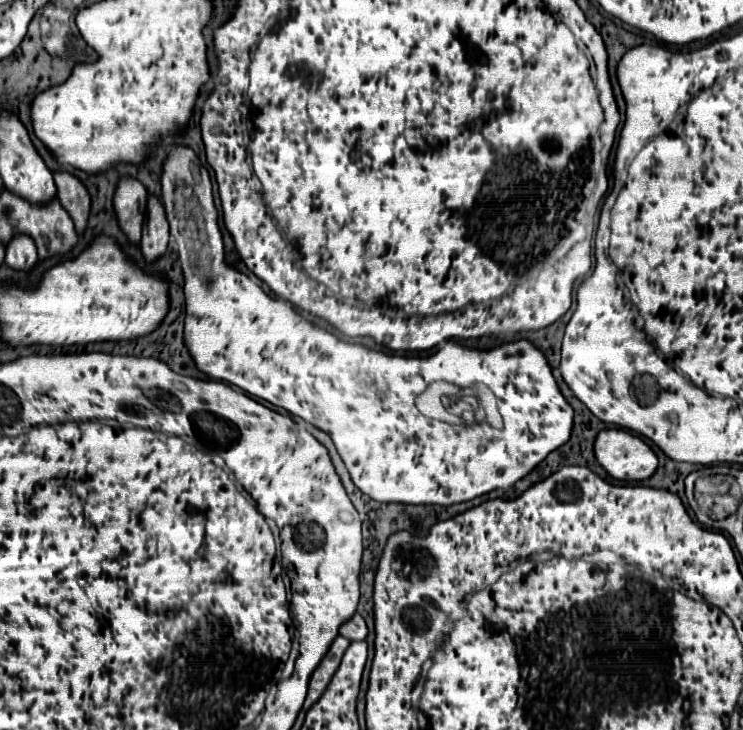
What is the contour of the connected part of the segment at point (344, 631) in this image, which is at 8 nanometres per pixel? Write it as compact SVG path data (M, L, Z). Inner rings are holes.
M356 613L350 621L346 621L346 623L340 627L340 635L346 637L348 641L364 641L366 635L368 635L368 629L366 629L364 619Z

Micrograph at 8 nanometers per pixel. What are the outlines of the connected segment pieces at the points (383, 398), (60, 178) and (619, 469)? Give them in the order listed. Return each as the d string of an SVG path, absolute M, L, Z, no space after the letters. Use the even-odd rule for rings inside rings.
M168 147L160 185L162 203L170 223L170 235L176 241L186 277L186 347L190 349L190 355L194 357L198 369L212 379L236 385L238 389L276 407L282 407L292 415L298 415L314 427L326 431L332 437L346 469L350 471L354 485L374 501L452 505L470 501L494 489L508 489L520 477L528 475L550 451L558 449L570 439L574 411L562 397L544 355L530 341L504 343L494 351L468 348L457 341L449 341L431 357L386 354L382 350L368 351L362 345L340 341L336 335L314 327L288 301L268 297L258 283L250 281L246 275L224 263L224 245L222 233L218 229L218 211L212 201L210 173L190 147ZM437 380L445 380L458 386L475 382L488 385L498 397L498 409L504 419L502 431L492 431L490 437L478 437L478 433L474 433L474 427L442 427L440 421L424 417L416 409L414 399L431 382Z
M54 173L54 183L58 189L58 201L62 201L62 207L70 213L76 231L82 233L90 213L90 195L86 187L78 177L68 173Z
M602 429L594 441L594 453L610 477L622 481L648 479L658 467L654 451L624 429Z

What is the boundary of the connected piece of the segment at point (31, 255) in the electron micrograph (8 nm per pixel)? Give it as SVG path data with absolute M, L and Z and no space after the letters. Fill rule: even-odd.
M16 233L6 245L6 265L14 269L30 271L36 265L36 261L38 261L38 255L36 255L34 239L24 233Z

